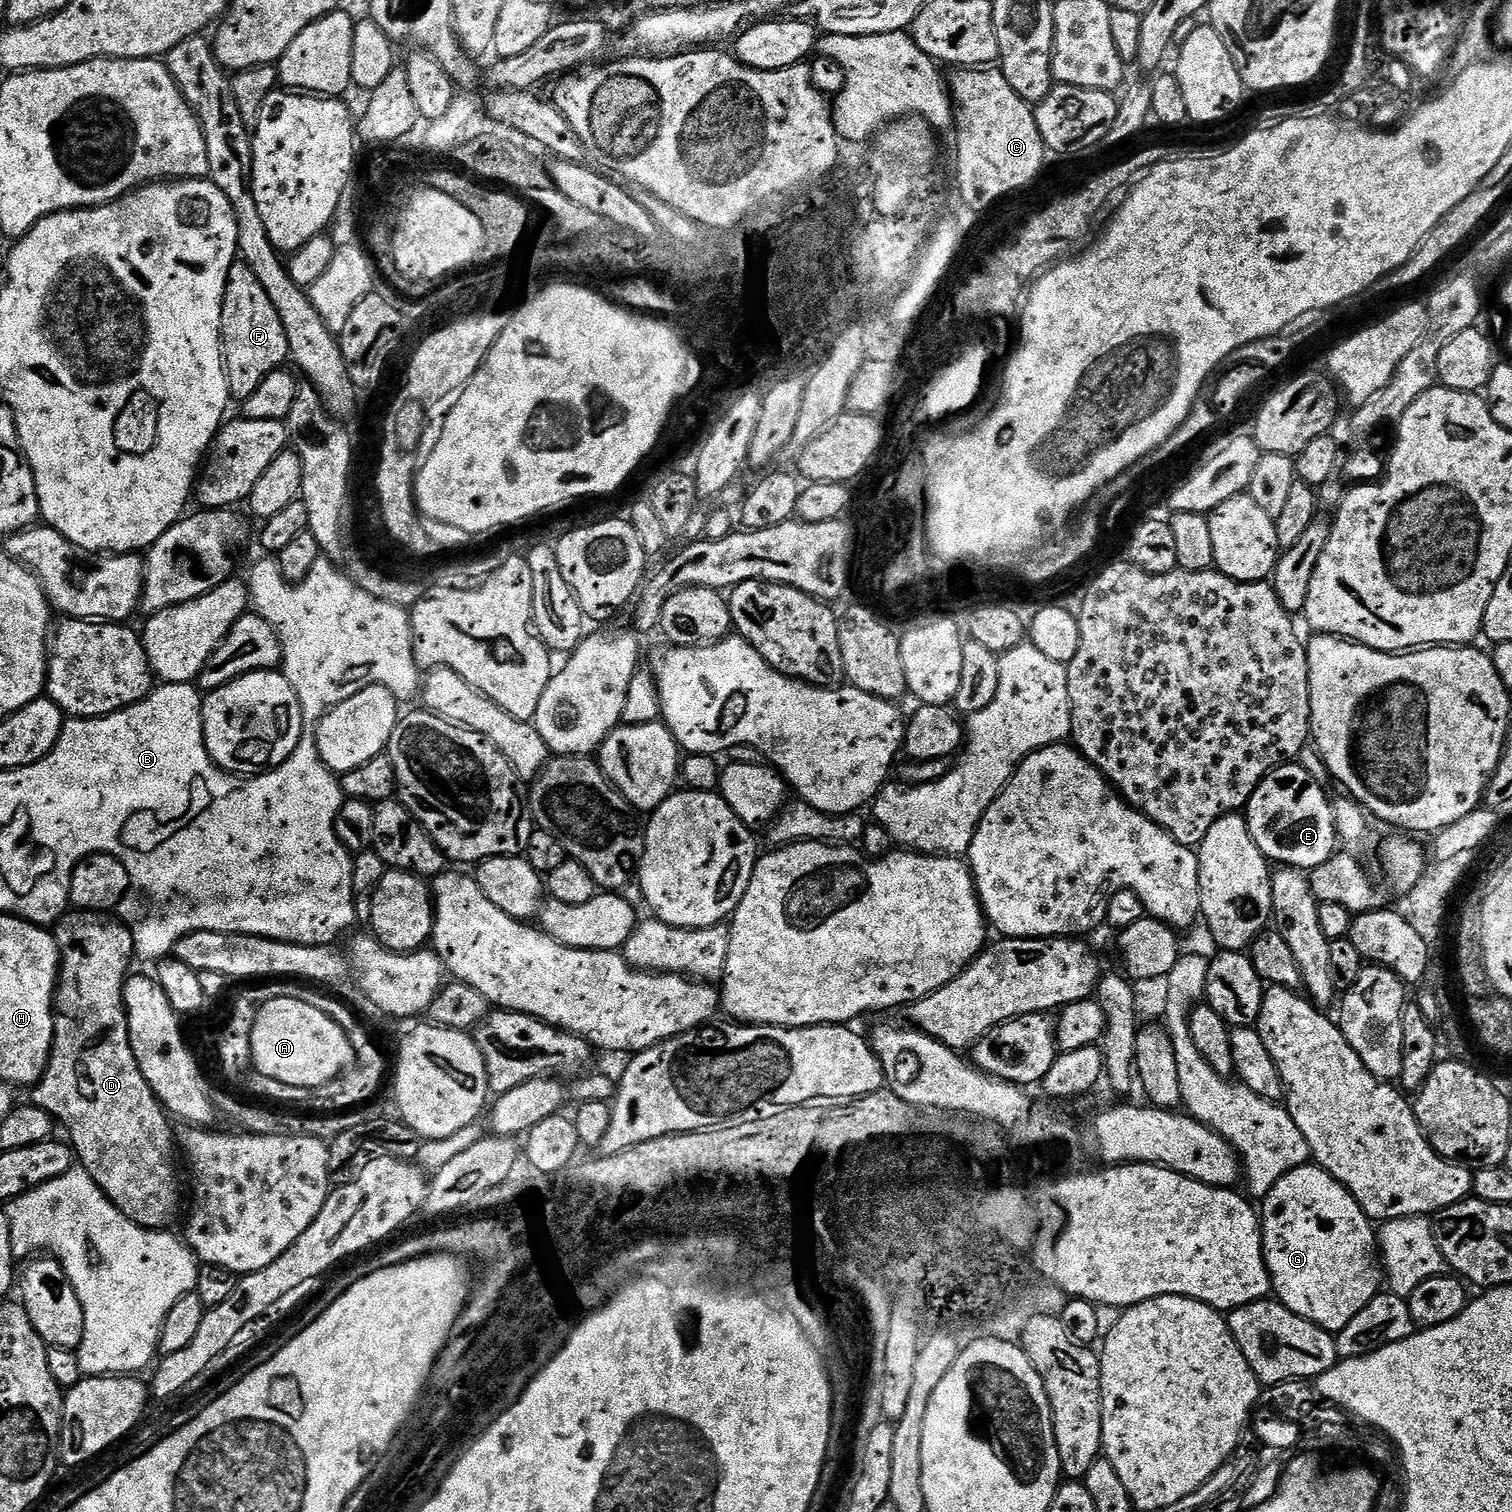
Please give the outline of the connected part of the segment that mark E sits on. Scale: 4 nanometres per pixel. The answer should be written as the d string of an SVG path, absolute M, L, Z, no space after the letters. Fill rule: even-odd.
M1298 762L1282 764L1271 773L1248 800L1248 829L1262 854L1277 865L1311 870L1322 866L1338 848L1333 801L1328 800L1325 785L1318 783Z

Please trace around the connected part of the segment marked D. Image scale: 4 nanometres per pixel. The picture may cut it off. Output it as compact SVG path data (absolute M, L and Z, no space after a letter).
M79 910L69 911L60 917L54 925L54 935L56 945L60 951L60 975L56 982L56 995L54 997L54 1034L52 1035L52 1053L48 1059L48 1065L44 1071L44 1076L39 1084L35 1085L30 1092L31 1103L36 1104L42 1110L46 1110L52 1115L53 1121L60 1124L68 1131L67 1139L70 1147L78 1161L79 1167L85 1168L94 1178L94 1182L103 1190L108 1201L115 1206L119 1212L124 1214L130 1222L134 1222L143 1228L153 1230L164 1230L169 1227L172 1215L176 1212L176 1207L180 1204L180 1188L176 1185L176 1156L178 1160L178 1144L174 1139L174 1128L168 1125L170 1121L169 1113L166 1111L160 1099L153 1094L142 1070L138 1070L138 1062L134 1058L134 1050L130 1050L130 1038L128 1037L128 1019L124 1013L124 982L130 975L132 960L136 956L134 950L134 938L132 931L124 925L123 920L112 914L103 912L82 912Z

